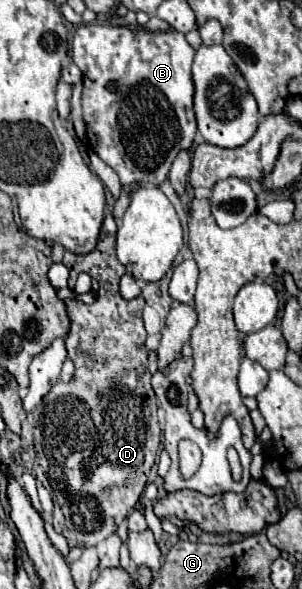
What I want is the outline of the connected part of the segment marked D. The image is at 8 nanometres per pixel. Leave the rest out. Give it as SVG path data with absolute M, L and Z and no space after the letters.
M111 215L105 217L103 221L103 227L101 227L101 235L99 235L99 243L97 247L87 253L87 255L75 255L71 251L65 251L63 255L63 265L69 269L69 289L75 289L75 279L79 273L89 273L97 283L99 283L99 297L97 297L97 303L91 303L91 305L85 305L77 299L65 299L65 309L67 309L67 315L71 319L71 331L65 339L65 345L67 345L67 355L69 359L75 363L75 379L71 379L69 383L57 383L51 393L37 405L37 409L33 411L33 439L35 439L35 451L37 451L37 457L35 457L35 471L43 471L45 475L45 481L47 481L47 487L49 491L53 493L55 501L55 513L53 513L53 527L57 533L61 533L61 511L65 515L65 527L67 531L63 531L63 537L67 539L69 547L89 547L89 545L97 545L99 541L107 539L109 535L113 535L119 527L119 523L129 515L129 511L137 505L145 485L147 485L147 475L155 463L155 455L157 455L157 449L159 449L159 431L157 431L157 405L155 405L155 393L149 385L143 385L141 381L141 373L145 373L145 367L147 367L147 359L145 359L145 329L143 329L143 319L141 319L141 311L145 307L145 299L143 297L135 297L131 301L123 299L121 293L119 293L119 279L125 275L125 267L119 263L119 259L115 257L115 233L117 233L117 223Z

